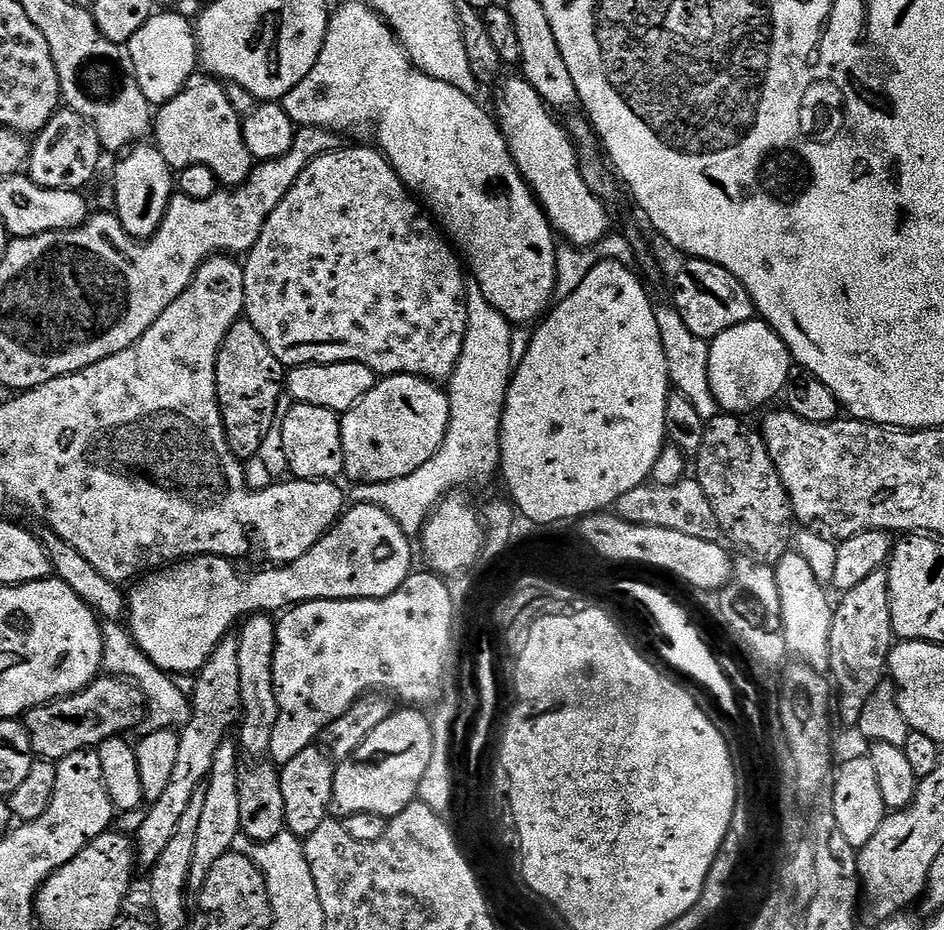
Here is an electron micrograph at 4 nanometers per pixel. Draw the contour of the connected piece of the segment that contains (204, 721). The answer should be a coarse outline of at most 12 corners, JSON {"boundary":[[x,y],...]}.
{"boundary":[[239,635],[195,673],[192,713],[162,798],[134,832],[136,858],[162,858],[218,746],[237,727]]}

